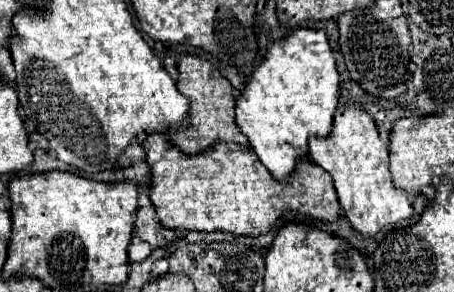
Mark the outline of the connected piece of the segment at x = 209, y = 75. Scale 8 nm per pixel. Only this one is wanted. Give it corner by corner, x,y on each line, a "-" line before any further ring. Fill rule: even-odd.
180,55
178,57
178,91
190,99
188,109
188,125
184,131
170,133
172,143
178,145
184,153
196,155
214,141
234,141
240,145
248,145
248,139
240,133
234,121
234,89
226,77
214,65
200,55

